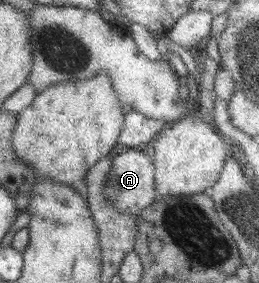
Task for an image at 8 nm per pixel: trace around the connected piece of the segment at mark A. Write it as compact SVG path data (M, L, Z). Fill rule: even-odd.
M128 148L124 153L117 154L112 159L106 181L102 185L102 196L110 200L116 210L130 212L137 216L155 200L156 190L154 190L152 163L152 159L148 158L144 151Z

